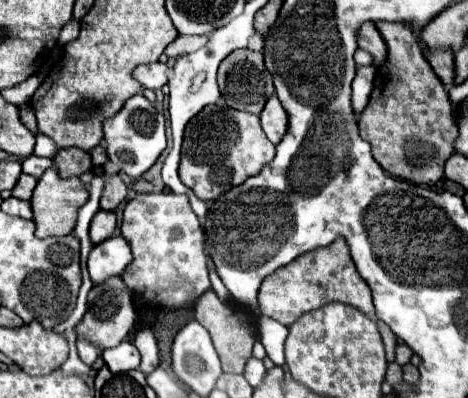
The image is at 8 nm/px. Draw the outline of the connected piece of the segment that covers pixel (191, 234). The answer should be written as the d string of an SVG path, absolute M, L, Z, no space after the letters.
M137 194L125 206L121 234L127 238L133 252L133 260L127 266L123 280L147 302L167 308L185 308L193 304L199 294L211 288L205 256L205 234L185 194Z

